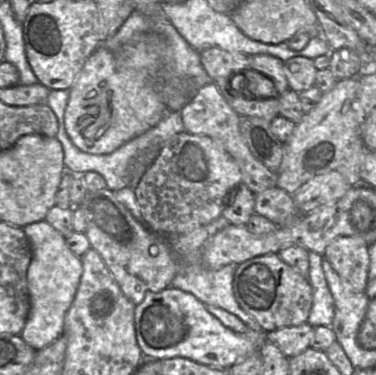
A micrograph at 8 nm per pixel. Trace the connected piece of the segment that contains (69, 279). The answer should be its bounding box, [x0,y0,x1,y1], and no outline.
[20,221,83,351]

